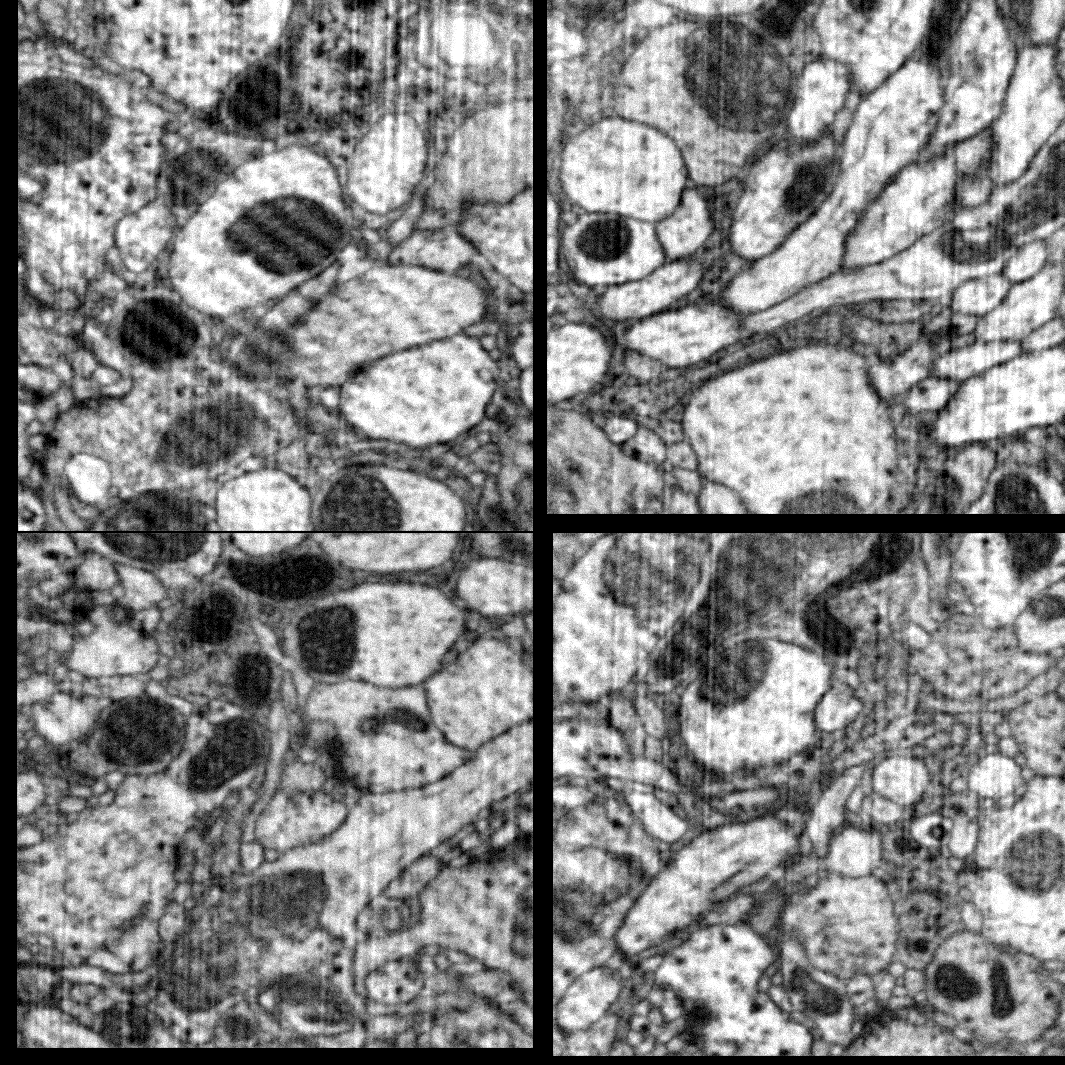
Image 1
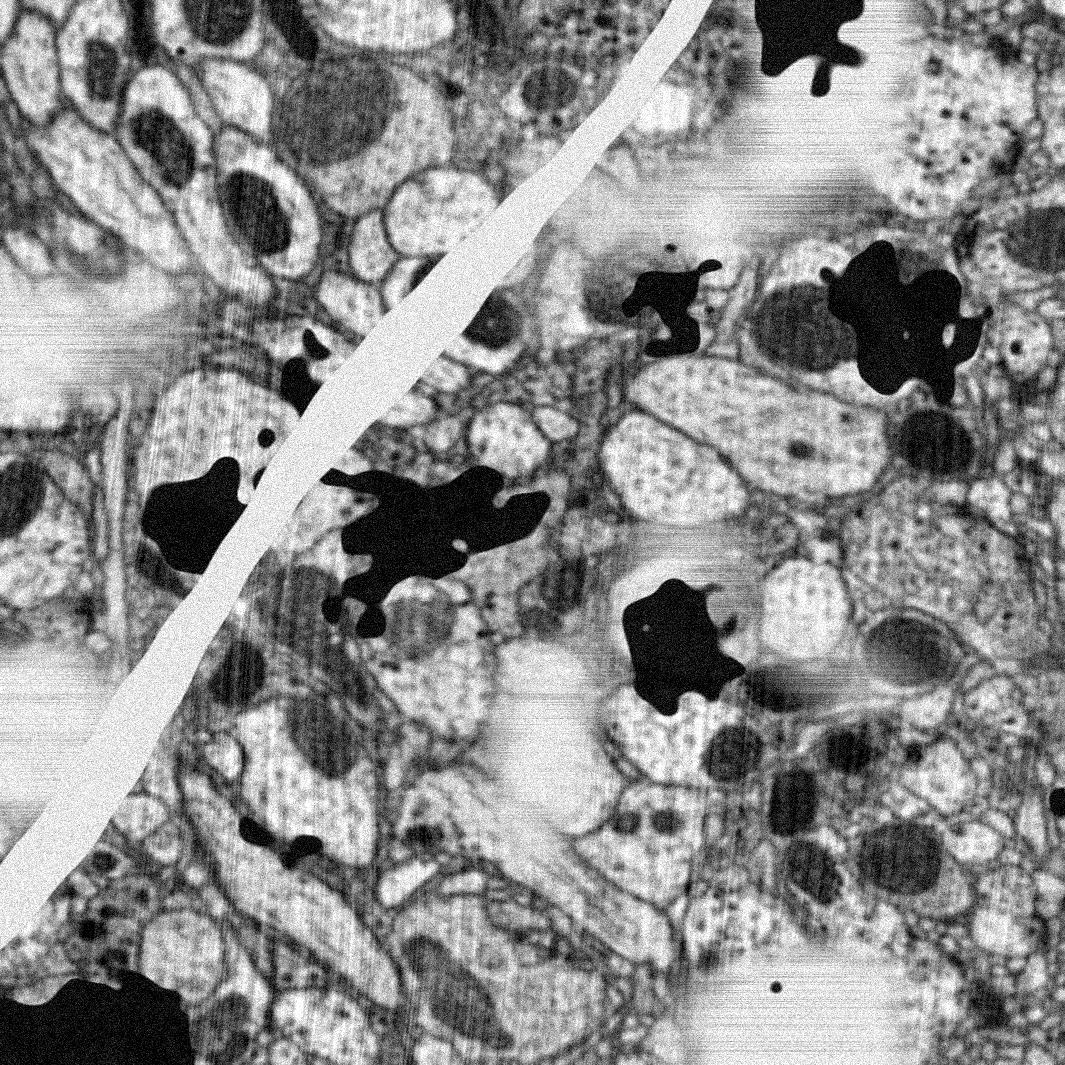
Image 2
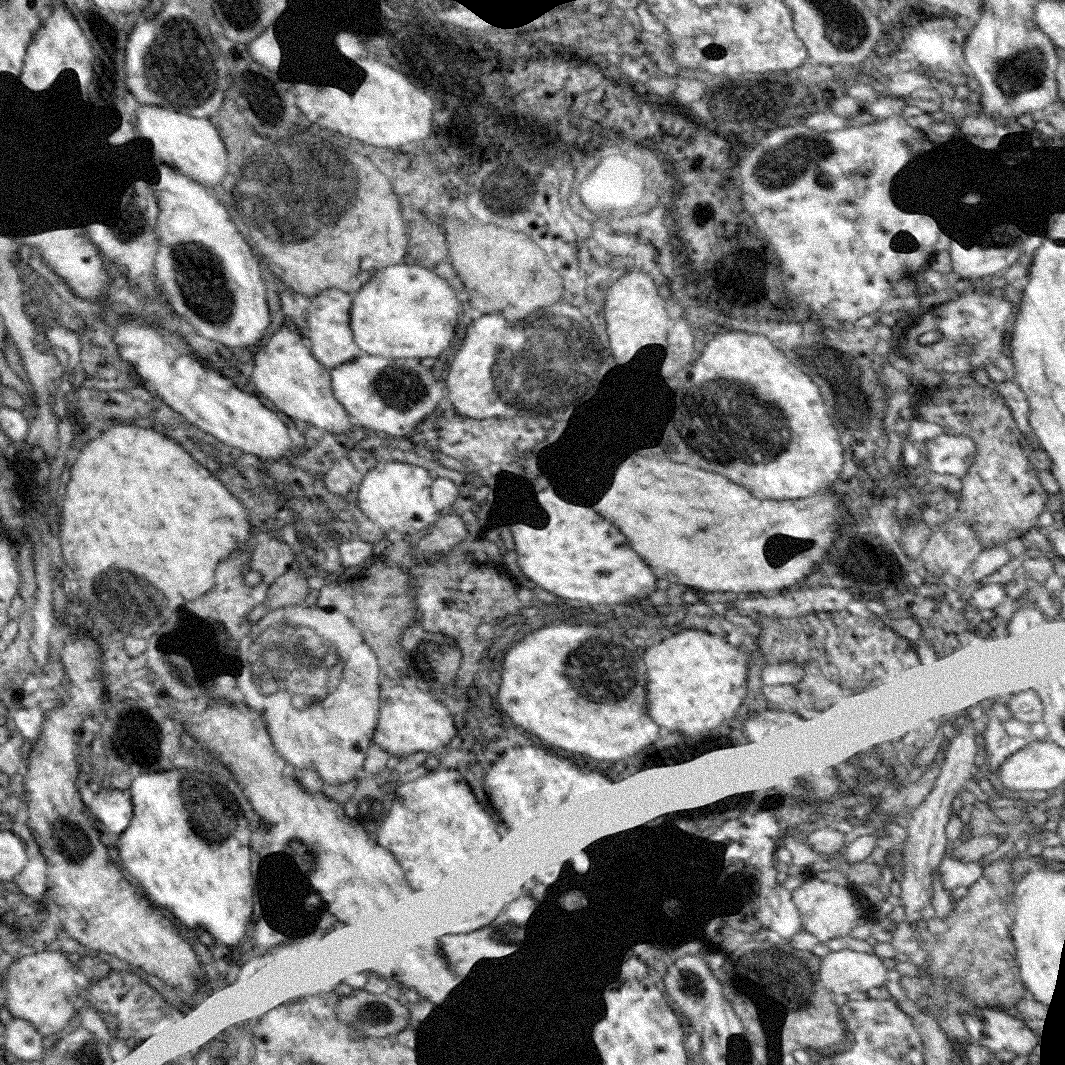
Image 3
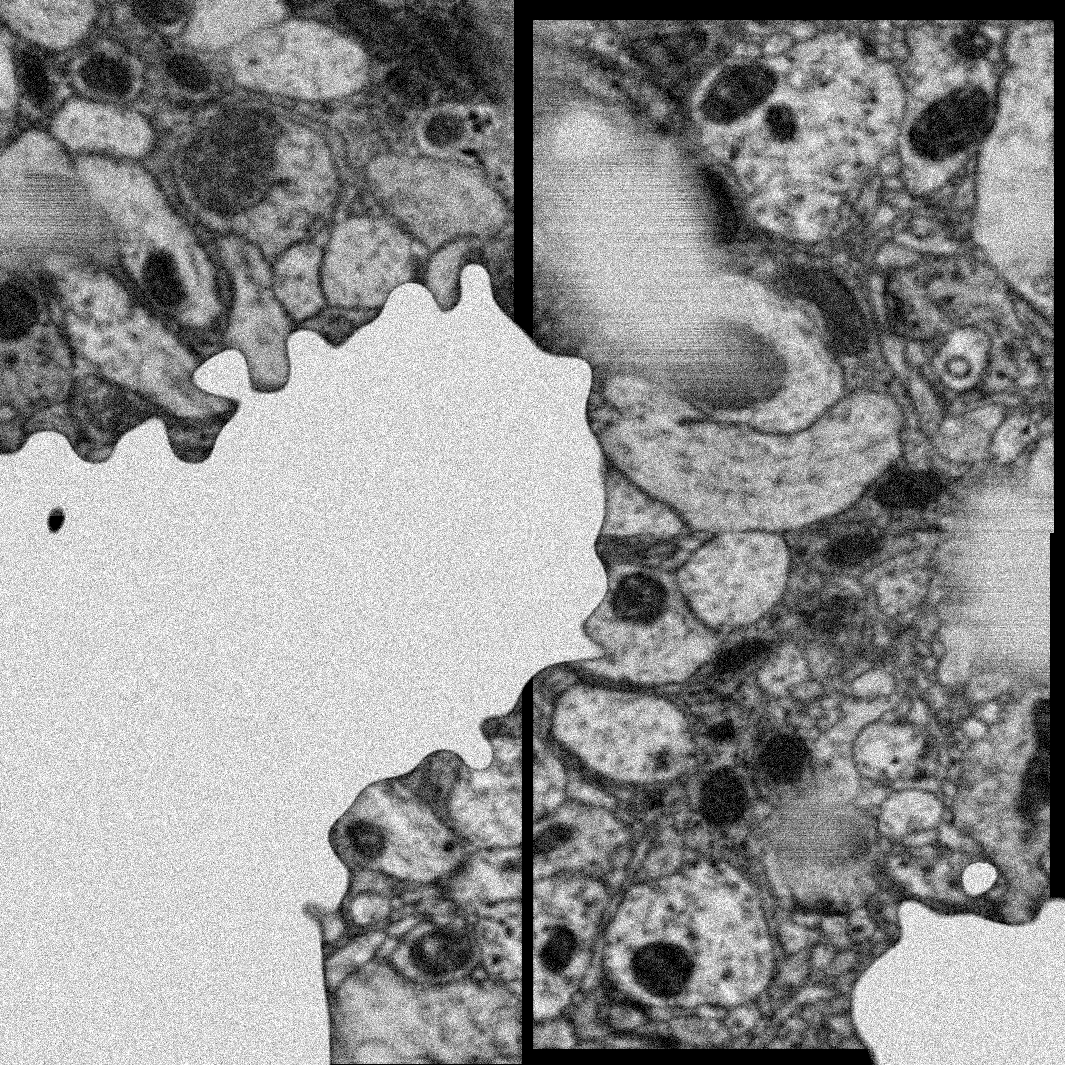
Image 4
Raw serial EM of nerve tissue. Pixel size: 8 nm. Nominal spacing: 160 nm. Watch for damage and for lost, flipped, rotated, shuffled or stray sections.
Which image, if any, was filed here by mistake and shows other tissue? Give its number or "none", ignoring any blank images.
none

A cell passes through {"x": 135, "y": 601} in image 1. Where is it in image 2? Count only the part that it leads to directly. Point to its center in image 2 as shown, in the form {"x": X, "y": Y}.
{"x": 927, "y": 711}

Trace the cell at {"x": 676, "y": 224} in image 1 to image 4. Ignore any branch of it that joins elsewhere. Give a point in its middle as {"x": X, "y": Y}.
{"x": 297, "y": 274}

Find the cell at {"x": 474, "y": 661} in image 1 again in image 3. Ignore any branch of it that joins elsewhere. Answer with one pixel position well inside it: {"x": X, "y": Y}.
{"x": 439, "y": 834}

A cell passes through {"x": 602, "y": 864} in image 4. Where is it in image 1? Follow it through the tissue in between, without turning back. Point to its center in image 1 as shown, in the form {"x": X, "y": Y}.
{"x": 385, "y": 742}

